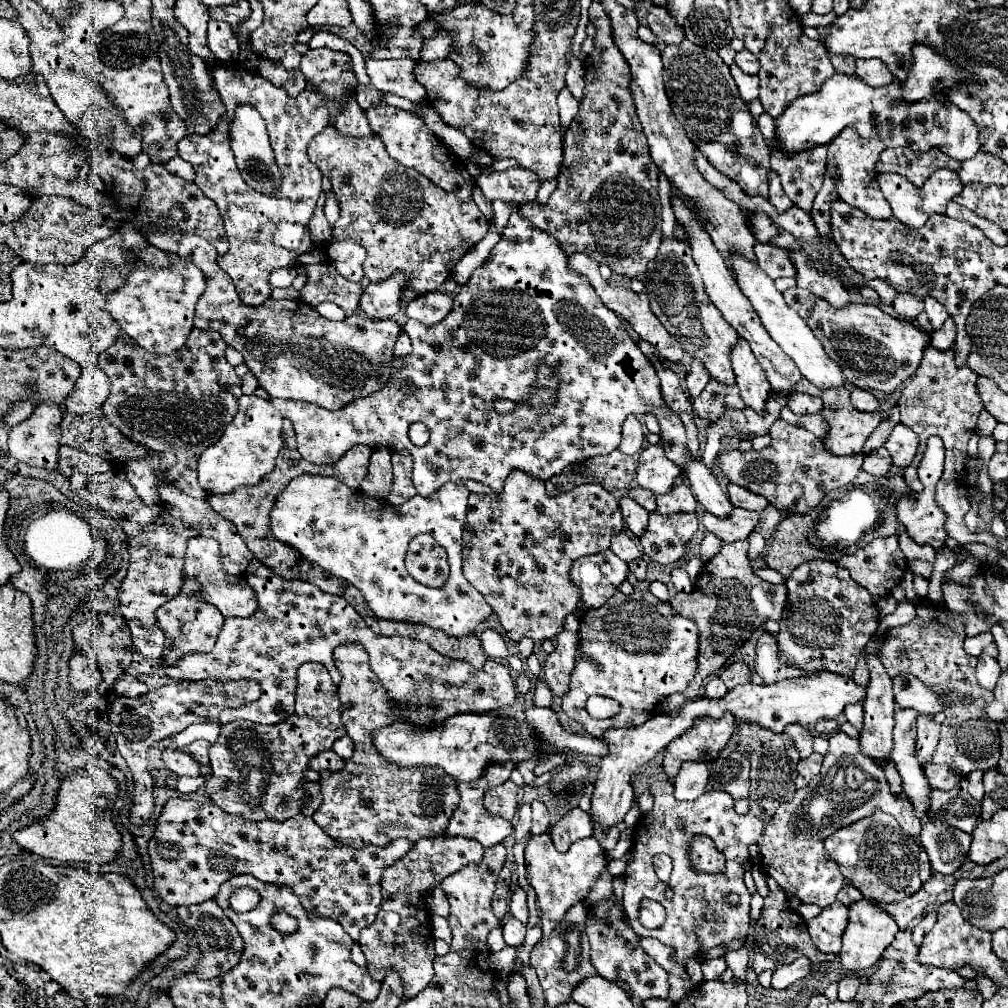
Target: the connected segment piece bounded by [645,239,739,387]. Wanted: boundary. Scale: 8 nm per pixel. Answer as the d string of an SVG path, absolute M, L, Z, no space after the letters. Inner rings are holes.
M665 239L661 243L661 249L657 253L657 261L653 261L653 265L649 265L649 273L645 273L645 291L649 293L651 299L651 309L657 315L657 319L663 323L663 327L681 343L681 347L693 357L699 359L705 369L709 371L711 379L719 381L721 385L735 385L735 373L731 367L731 351L737 345L737 331L721 317L721 311L717 311L717 307L713 305L713 301L707 297L703 281L701 281L701 273L693 261L691 255L691 247L687 243L681 243L677 239Z

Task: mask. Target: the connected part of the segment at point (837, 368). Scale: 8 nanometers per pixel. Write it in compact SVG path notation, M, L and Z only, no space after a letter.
M735 255L731 261L733 261L733 269L737 273L739 289L751 301L753 309L761 317L763 327L767 329L767 333L771 335L771 339L777 341L779 347L795 361L795 365L799 367L799 371L803 373L803 377L807 381L811 381L815 387L819 387L819 389L837 389L837 387L843 387L845 385L845 377L843 377L841 365L827 355L827 351L823 349L821 341L813 335L813 331L809 329L809 325L805 325L805 321L793 309L789 309L789 305L785 303L783 295L775 289L773 279L767 277L757 265L747 263L739 255Z

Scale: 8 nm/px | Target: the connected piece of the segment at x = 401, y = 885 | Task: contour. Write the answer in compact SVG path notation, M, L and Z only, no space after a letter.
M431 837L419 839L409 857L391 865L381 879L383 887L383 903L377 919L361 931L359 945L367 957L367 969L371 977L383 983L389 971L397 971L403 981L403 997L401 1001L409 1001L419 991L423 991L433 979L433 959L437 957L433 947L433 933L419 933L419 929L431 927L431 909L425 905L427 893L441 885L445 877L451 873L477 863L483 859L483 847L479 841L469 841L463 837Z

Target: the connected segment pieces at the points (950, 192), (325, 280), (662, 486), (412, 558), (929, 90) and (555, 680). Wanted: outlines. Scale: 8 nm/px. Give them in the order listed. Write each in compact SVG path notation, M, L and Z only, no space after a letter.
M937 169L935 173L929 177L922 187L911 185L906 177L897 174L897 179L893 179L893 175L881 173L879 175L879 187L885 195L885 199L889 201L891 209L893 209L893 217L901 219L905 225L909 225L911 229L917 229L921 225L925 225L925 221L935 215L935 213L945 213L947 203L961 193L963 185L961 181L957 181L957 173L951 169Z
M319 263L319 265L305 265L307 283L299 291L301 299L309 305L319 305L323 301L335 301L339 307L351 315L359 307L359 299L363 293L363 287L359 283L353 283L337 273L333 265Z
M659 441L657 445L649 445L639 453L637 483L649 489L655 497L669 493L673 489L675 477L681 473L681 467L667 459L663 451L663 441Z
M429 535L415 537L409 543L405 557L409 575L431 588L440 588L447 583L449 565L445 549Z
M917 45L917 49L913 49L913 57L913 71L909 73L905 83L901 83L905 101L921 101L937 95L933 91L933 85L937 81L949 87L969 79L965 77L965 73L961 73L961 69L957 69L951 61L945 61L945 57L941 57L927 45Z
M563 629L557 635L555 643L557 645L555 645L553 653L545 659L543 671L545 671L545 681L547 681L549 689L555 695L561 697L569 689L569 675L571 675L573 665L575 665L575 655L577 655L579 639L577 639L577 633L571 633L571 631Z

